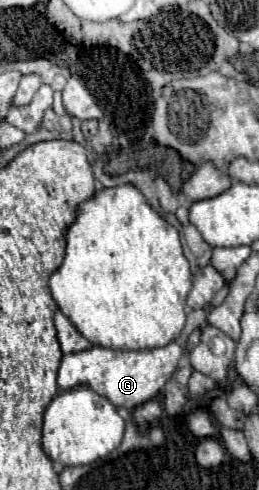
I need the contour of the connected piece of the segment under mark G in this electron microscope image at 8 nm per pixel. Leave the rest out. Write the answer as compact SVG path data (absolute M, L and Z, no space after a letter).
M175 341L165 347L147 351L113 351L103 347L91 347L87 351L65 355L61 359L57 385L61 391L69 391L69 387L77 385L89 385L99 395L105 395L117 409L135 409L141 403L153 399L161 391L161 387L173 377L181 355L183 347Z

